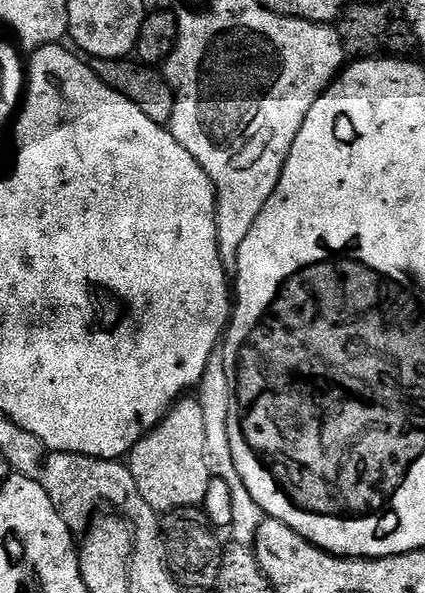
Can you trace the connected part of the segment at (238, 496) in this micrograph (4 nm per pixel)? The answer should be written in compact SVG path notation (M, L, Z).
M215 354L209 360L199 385L199 399L203 406L203 418L207 433L207 454L209 455L209 471L225 483L229 491L229 516L233 519L232 543L252 546L263 519L261 508L251 498L247 486L243 486L243 478L239 478L239 470L235 466L235 458L231 452L231 434L229 419L233 409L233 385L225 369L224 355Z

